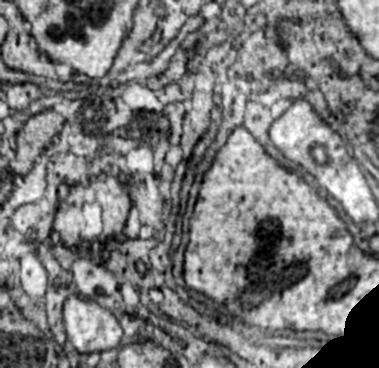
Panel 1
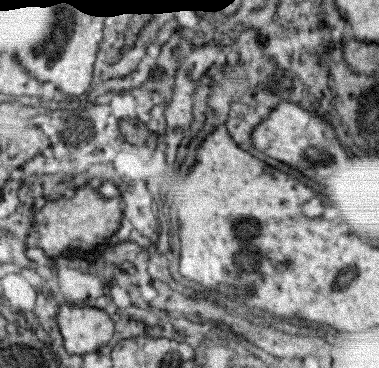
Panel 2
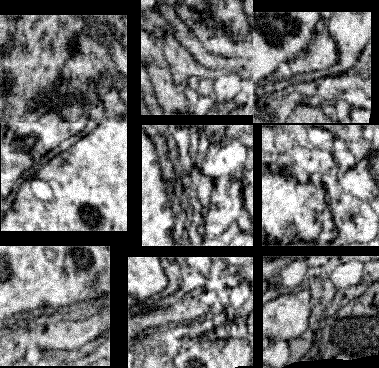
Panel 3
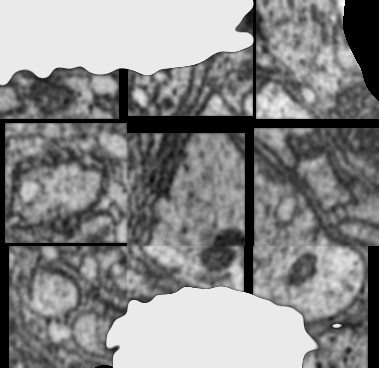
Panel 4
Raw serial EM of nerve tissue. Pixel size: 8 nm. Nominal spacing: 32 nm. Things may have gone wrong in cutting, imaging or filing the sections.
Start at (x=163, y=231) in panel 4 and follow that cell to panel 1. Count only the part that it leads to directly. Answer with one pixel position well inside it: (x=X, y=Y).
(x=263, y=235)

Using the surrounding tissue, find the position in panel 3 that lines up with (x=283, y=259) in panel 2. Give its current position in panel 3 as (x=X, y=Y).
(x=55, y=250)

